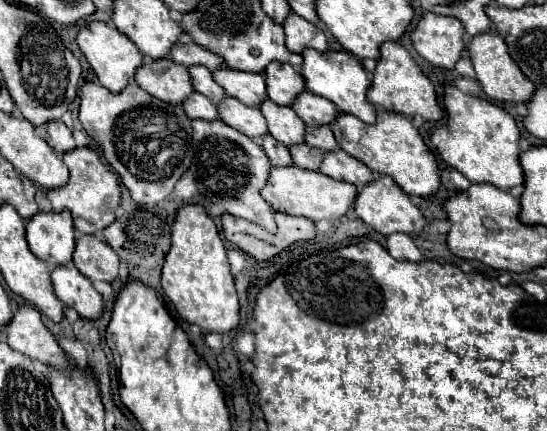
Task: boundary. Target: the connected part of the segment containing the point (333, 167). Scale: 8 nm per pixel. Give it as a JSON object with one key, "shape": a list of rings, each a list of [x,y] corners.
{"shape":[[[340,148],[326,154],[326,158],[320,166],[320,172],[334,180],[356,184],[358,188],[362,188],[364,184],[368,184],[376,178],[374,172],[370,172],[362,162],[358,162],[356,158],[352,158],[350,154],[346,154]]]}

